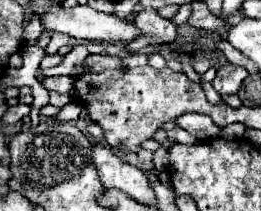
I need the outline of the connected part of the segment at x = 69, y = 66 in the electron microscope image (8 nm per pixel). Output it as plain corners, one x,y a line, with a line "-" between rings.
74,46
74,48
64,56
64,60
62,60
58,66
40,70
40,72
46,77
70,75
74,67
84,64
84,60
86,60
88,54
90,54
90,52
88,52
84,46

